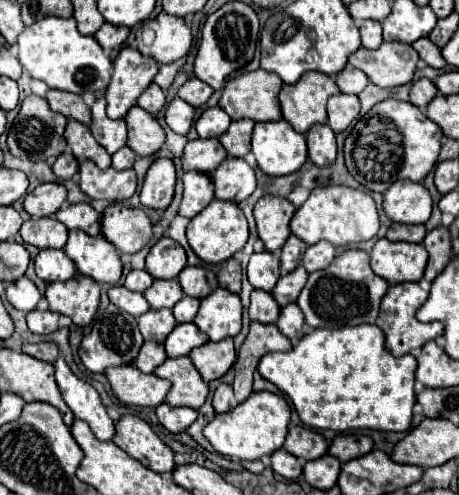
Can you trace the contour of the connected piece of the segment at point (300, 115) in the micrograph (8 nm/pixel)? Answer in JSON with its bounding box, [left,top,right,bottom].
[278,71,340,133]

